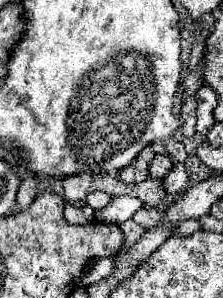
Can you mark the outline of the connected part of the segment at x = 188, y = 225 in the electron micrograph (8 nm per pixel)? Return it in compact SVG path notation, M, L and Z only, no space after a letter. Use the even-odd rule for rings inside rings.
M181 220L175 224L175 236L189 236L201 228L199 220Z

